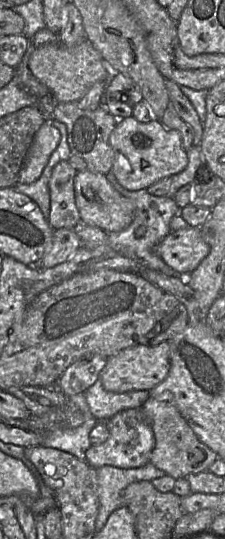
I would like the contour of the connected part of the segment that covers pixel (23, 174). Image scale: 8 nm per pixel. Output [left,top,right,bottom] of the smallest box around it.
[19,122,59,184]

